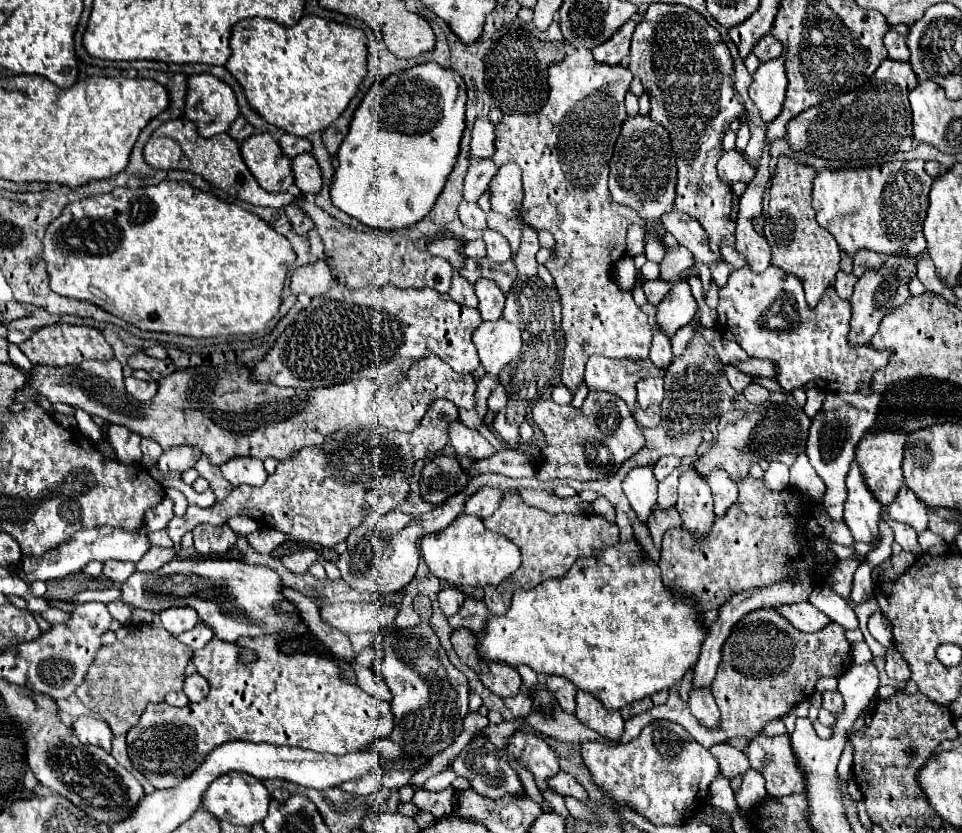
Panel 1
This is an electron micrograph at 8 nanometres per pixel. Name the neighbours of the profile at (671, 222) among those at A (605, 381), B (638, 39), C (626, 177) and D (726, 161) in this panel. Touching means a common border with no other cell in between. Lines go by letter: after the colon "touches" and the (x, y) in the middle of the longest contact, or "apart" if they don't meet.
A: apart
B: touches (700, 225)
C: touches (665, 213)
D: apart

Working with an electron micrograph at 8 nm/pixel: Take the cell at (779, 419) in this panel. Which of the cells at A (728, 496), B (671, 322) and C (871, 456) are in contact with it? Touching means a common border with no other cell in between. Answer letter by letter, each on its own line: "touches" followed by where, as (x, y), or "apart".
A: touches (725, 470)
B: apart
C: apart

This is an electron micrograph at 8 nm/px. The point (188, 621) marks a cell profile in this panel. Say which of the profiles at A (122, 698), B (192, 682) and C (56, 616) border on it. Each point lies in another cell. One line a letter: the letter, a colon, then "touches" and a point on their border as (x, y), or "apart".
A: touches (166, 629)
B: apart
C: apart

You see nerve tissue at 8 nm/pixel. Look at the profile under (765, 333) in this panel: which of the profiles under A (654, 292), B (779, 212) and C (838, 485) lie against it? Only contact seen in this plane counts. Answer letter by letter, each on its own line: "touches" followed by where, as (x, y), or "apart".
A: apart
B: touches (802, 285)
C: touches (842, 391)

